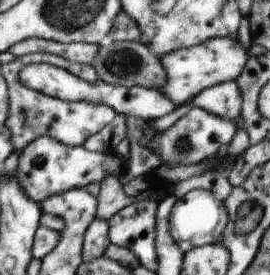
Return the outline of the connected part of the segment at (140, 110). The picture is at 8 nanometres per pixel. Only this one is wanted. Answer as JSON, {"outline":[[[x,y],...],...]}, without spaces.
{"outline":[[[45,62],[24,66],[24,70],[20,72],[20,80],[27,87],[58,100],[66,102],[90,101],[92,104],[106,104],[106,106],[114,108],[119,115],[135,116],[136,118],[142,118],[144,121],[157,120],[170,114],[170,112],[174,112],[178,106],[172,98],[168,98],[164,92],[155,88],[149,89],[141,86],[128,88],[127,86],[104,83],[100,78],[96,82],[88,82],[88,80],[81,79],[63,68]]]}

